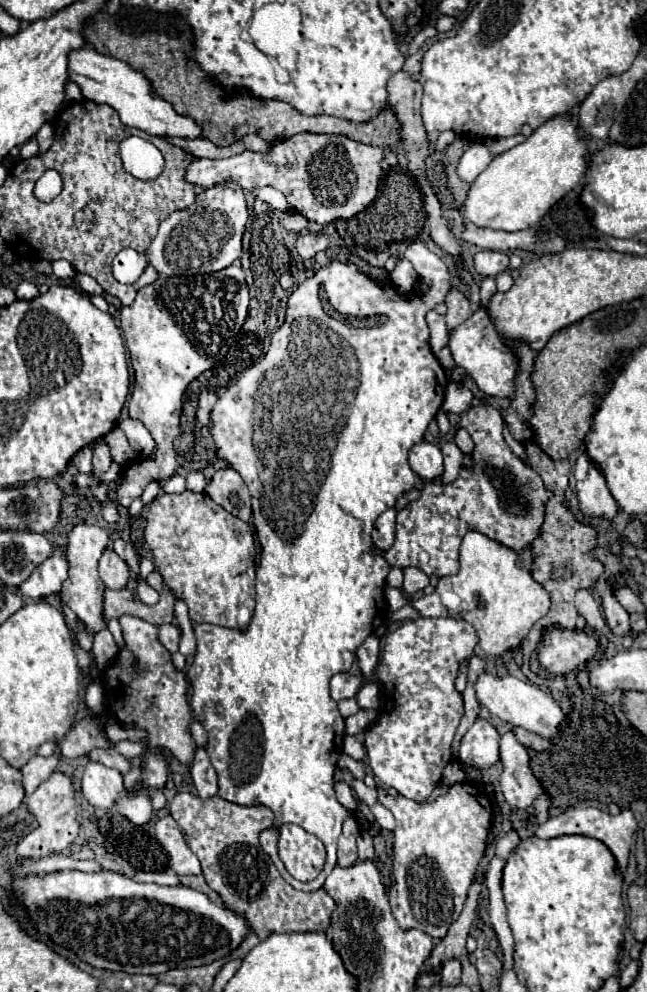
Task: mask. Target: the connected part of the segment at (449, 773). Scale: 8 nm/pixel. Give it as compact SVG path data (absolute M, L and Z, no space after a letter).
M451 762L451 764L445 768L443 782L445 782L447 786L453 786L453 784L459 784L459 782L465 782L465 772L463 772L463 768L459 766L459 762Z

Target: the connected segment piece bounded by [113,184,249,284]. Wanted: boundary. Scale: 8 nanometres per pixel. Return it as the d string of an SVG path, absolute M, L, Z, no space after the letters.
M221 184L207 188L205 192L197 194L193 206L175 210L161 222L157 236L143 254L131 248L121 250L113 260L113 276L121 284L133 284L147 264L151 264L159 274L165 276L195 276L219 272L239 260L243 252L241 238L247 220L249 208L241 186Z

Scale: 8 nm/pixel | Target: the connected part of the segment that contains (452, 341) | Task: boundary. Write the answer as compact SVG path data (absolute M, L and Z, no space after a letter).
M485 278L483 284L481 284L481 292L483 292L481 308L473 316L469 316L463 324L449 330L447 348L451 350L455 366L465 370L467 378L475 380L475 384L481 392L485 392L489 396L511 398L513 396L513 378L515 378L515 370L517 370L517 360L513 358L513 352L501 342L491 318L487 316L487 312L483 308L487 304L487 292L497 292L495 278Z

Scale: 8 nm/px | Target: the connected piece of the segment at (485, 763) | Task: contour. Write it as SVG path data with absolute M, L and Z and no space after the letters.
M477 718L461 740L459 758L473 768L491 768L497 756L497 730L485 718Z

